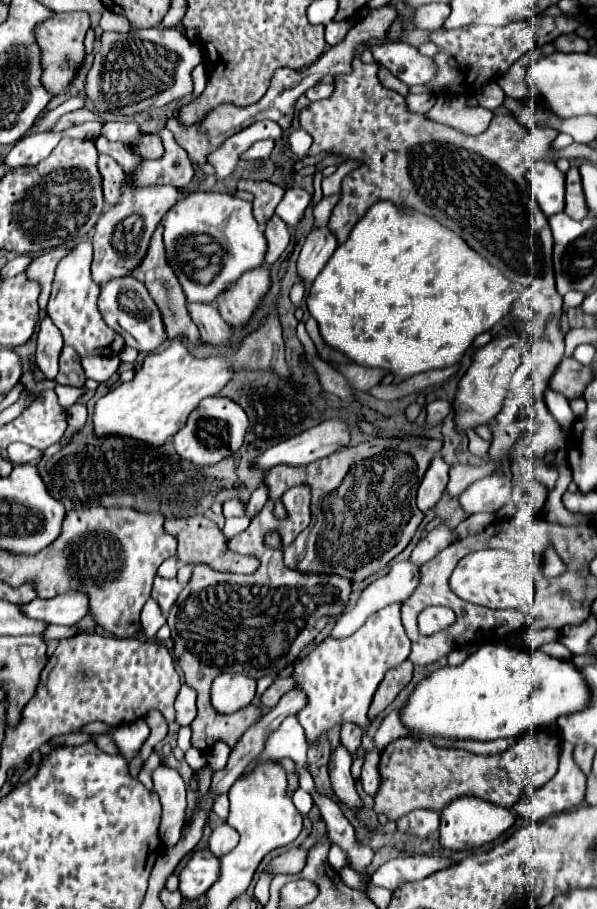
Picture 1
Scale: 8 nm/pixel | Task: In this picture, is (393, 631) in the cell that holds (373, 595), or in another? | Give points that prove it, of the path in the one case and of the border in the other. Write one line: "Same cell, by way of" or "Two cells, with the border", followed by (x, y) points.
Two cells, with the border (329, 637), (336, 640), (346, 639), (348, 636), (353, 635), (355, 631), (358, 631), (373, 613), (392, 604), (401, 605)

